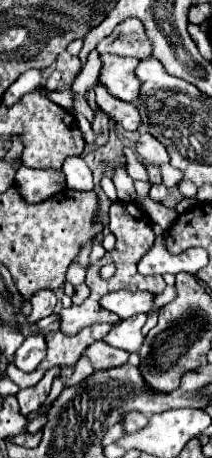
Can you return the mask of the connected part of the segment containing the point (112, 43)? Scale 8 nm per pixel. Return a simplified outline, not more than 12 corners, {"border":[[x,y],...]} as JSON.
{"border":[[127,19],[97,45],[97,51],[153,57],[139,19]]}

